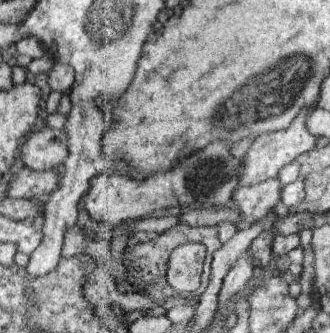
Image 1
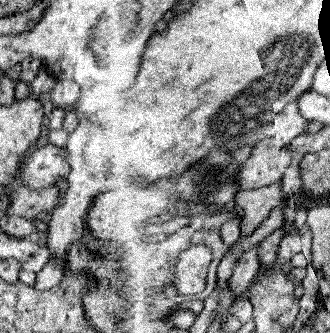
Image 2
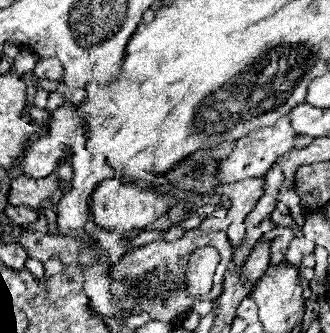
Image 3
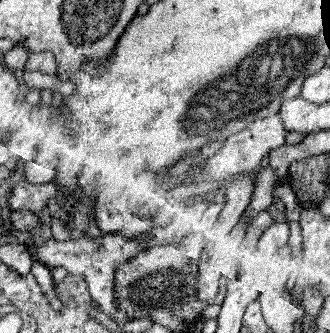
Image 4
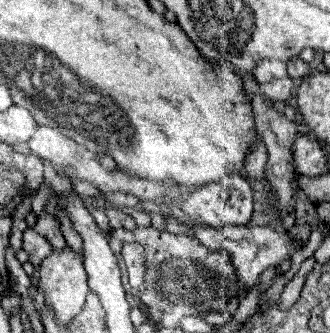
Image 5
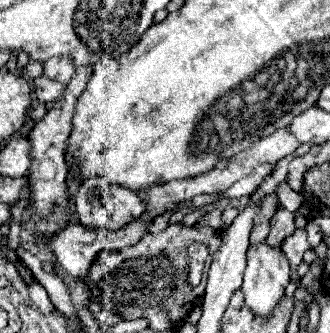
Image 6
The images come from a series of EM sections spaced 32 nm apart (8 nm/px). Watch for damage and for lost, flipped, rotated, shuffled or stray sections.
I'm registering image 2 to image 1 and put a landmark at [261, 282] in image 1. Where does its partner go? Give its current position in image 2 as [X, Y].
[265, 285]

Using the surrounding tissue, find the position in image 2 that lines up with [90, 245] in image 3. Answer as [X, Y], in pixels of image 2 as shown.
[84, 258]

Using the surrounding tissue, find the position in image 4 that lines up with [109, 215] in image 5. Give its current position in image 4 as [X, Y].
[202, 209]

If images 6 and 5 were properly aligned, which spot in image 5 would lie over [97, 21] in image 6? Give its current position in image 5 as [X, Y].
[232, 21]

